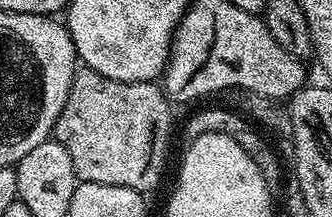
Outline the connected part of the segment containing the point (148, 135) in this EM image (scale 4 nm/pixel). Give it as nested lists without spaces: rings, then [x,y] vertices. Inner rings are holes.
[[[80,67],[72,80],[62,115],[56,120],[54,140],[66,147],[77,182],[110,183],[114,187],[149,191],[164,173],[164,152],[172,133],[171,108],[159,84],[106,79],[98,71]]]

